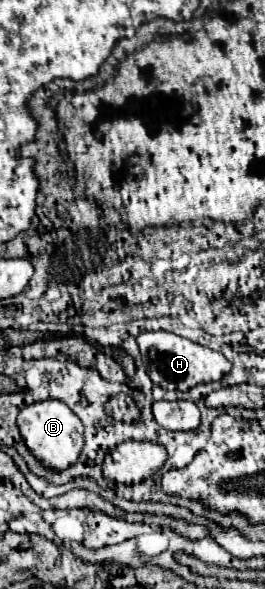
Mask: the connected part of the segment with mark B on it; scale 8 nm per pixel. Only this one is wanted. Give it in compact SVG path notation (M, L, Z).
M60 400L36 402L32 406L26 406L18 414L18 428L20 428L20 436L22 436L24 444L28 446L30 454L42 466L46 466L46 468L50 468L54 472L62 472L62 470L70 468L72 464L76 464L76 460L80 458L80 452L84 448L84 428L82 428L82 422Z

